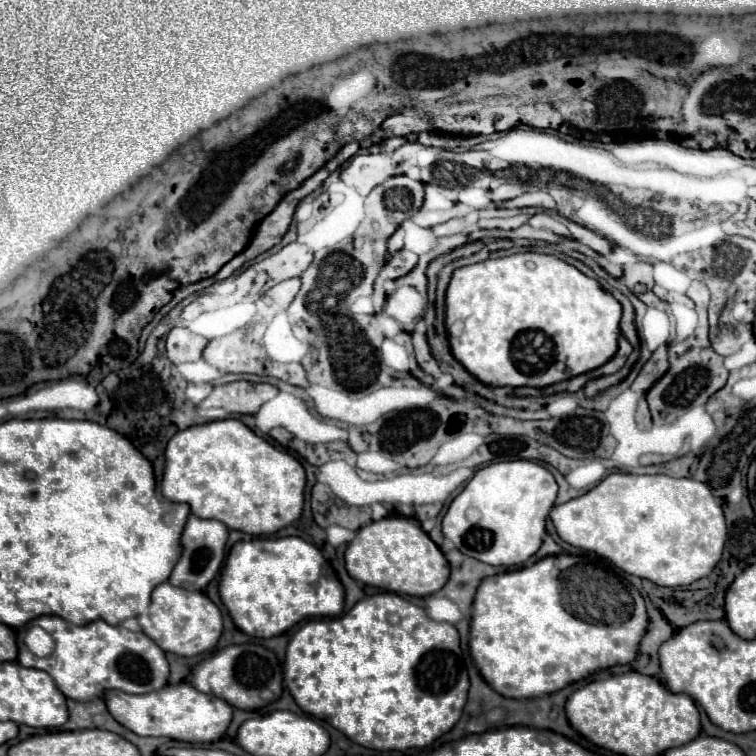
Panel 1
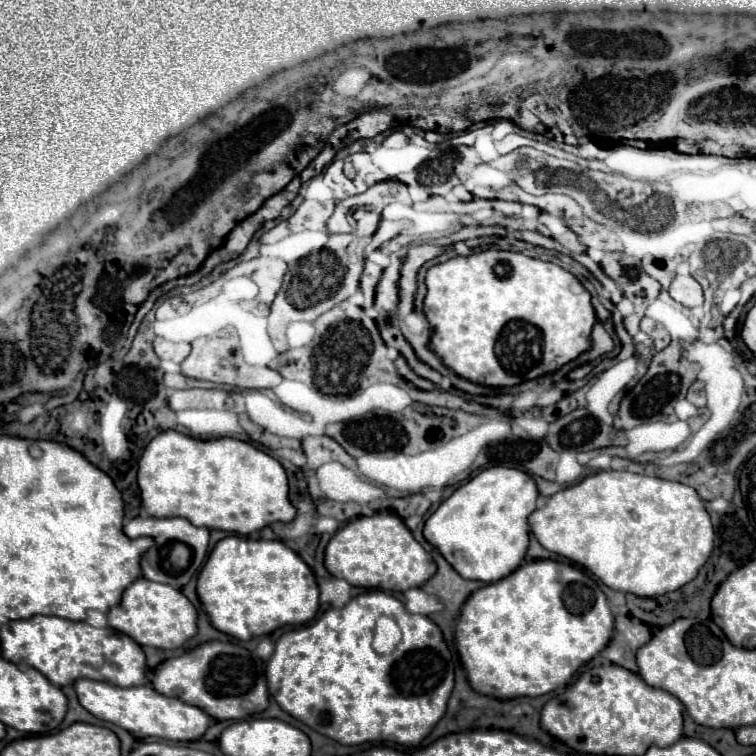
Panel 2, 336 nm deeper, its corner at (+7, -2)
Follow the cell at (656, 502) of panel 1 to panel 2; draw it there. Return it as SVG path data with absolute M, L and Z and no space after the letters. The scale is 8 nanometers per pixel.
M602 470L588 474L580 484L556 492L546 508L534 510L528 516L528 522L532 534L546 550L582 564L608 588L642 598L664 596L694 580L698 570L706 564L714 542L710 516L694 488L626 470Z

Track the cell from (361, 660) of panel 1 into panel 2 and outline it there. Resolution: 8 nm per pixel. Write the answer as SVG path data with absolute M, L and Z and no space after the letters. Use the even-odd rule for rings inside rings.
M380 589L365 591L342 608L326 610L312 624L282 634L276 642L272 658L268 660L265 675L269 693L282 710L312 730L348 746L372 740L418 746L444 716L450 692L454 688L452 658L440 628L426 616L408 614L400 600ZM378 616L396 618L398 626L402 628L400 644L376 642L374 634Z

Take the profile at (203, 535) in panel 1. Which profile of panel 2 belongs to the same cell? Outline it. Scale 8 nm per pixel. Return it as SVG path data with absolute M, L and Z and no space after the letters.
M136 516L130 522L124 524L122 530L128 538L144 536L150 534L154 538L154 546L142 556L140 568L142 576L160 582L160 584L170 584L174 588L182 588L190 578L200 570L206 552L208 552L208 536L210 532L206 528L198 528L190 524L186 518L152 518L152 516Z

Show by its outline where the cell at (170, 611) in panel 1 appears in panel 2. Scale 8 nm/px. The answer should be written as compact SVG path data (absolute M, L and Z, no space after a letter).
M138 578L124 590L120 604L108 612L108 626L130 636L140 646L154 648L178 648L198 632L196 608L190 600L180 590L170 588L168 584L150 582L146 578Z

